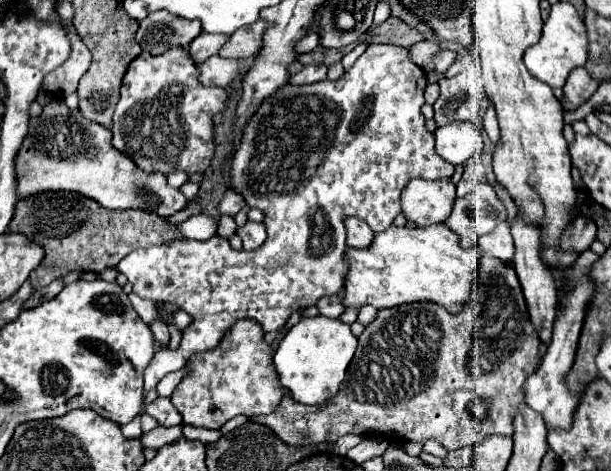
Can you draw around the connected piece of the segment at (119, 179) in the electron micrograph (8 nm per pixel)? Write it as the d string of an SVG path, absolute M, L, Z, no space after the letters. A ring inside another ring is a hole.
M52 99L38 117L30 117L28 135L16 157L18 199L44 191L72 191L98 201L106 209L146 209L160 217L184 209L186 197L168 187L162 173L144 173L124 153L110 145L110 129L86 121L80 109L70 109L62 99Z

